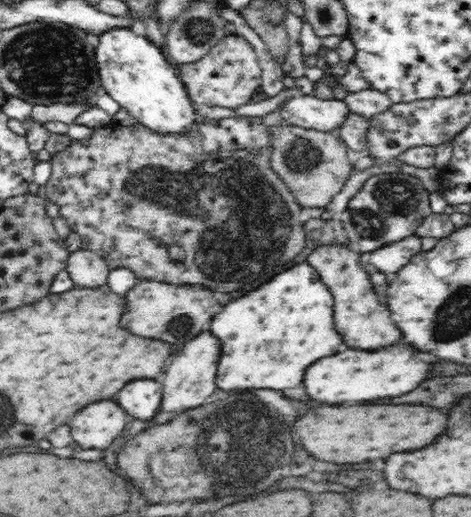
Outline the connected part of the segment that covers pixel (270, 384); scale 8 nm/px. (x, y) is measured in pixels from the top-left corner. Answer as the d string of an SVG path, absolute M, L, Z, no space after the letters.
M307 262L280 272L272 282L228 302L212 318L210 334L220 342L216 386L226 392L300 386L304 368L310 362L346 350L332 326L332 294L320 284Z

